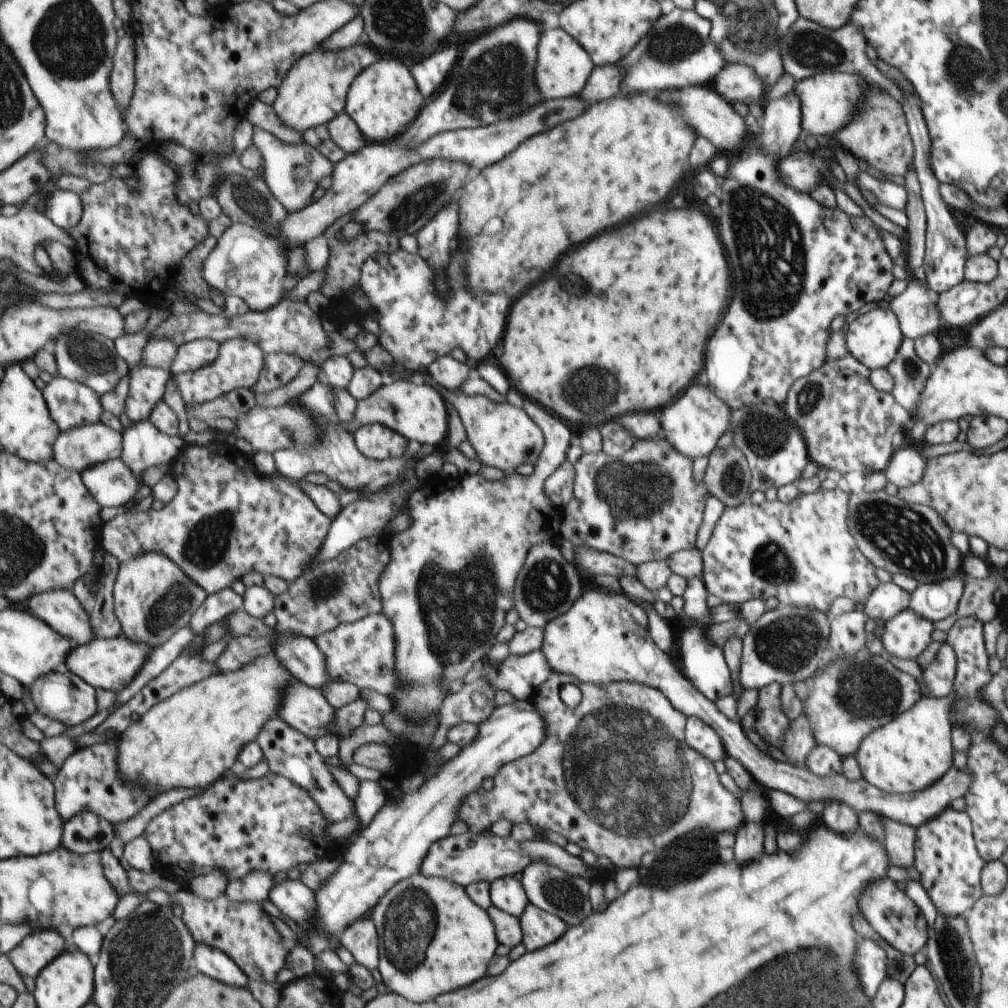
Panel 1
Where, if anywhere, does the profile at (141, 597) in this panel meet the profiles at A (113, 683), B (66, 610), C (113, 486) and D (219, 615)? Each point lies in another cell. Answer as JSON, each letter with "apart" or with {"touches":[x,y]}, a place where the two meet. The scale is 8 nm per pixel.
{"A":{"touches":[139,641]},"B":"apart","C":"apart","D":{"touches":[198,609]}}

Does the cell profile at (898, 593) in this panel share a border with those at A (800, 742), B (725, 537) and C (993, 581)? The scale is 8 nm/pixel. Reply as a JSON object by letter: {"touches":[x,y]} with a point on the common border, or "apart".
{"A":"apart","B":{"touches":[872,592]},"C":"apart"}

